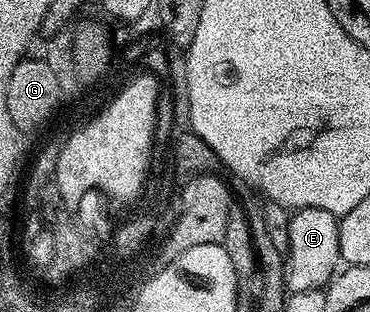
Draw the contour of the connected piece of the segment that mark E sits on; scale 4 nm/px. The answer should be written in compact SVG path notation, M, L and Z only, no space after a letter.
M301 208L292 216L295 217L287 224L287 248L285 244L285 259L283 261L287 291L293 293L301 290L326 289L341 264L339 258L339 220L333 214L329 214L329 210L317 210L316 208Z

